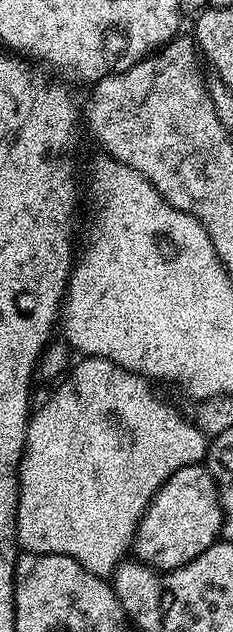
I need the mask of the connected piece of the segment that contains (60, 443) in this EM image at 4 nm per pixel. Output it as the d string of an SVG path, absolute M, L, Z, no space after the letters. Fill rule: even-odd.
M85 356L79 361L81 364L71 369L55 385L56 393L41 406L31 413L24 439L24 453L20 459L20 493L16 507L16 543L25 552L34 554L62 554L66 558L74 558L78 566L82 566L90 574L101 578L111 577L116 571L121 560L129 555L132 540L136 536L136 527L140 524L148 505L156 497L156 491L162 487L170 477L182 466L199 464L205 459L209 437L191 419L188 420L172 404L167 404L153 385L145 377L135 376L122 366L110 362L106 358Z

